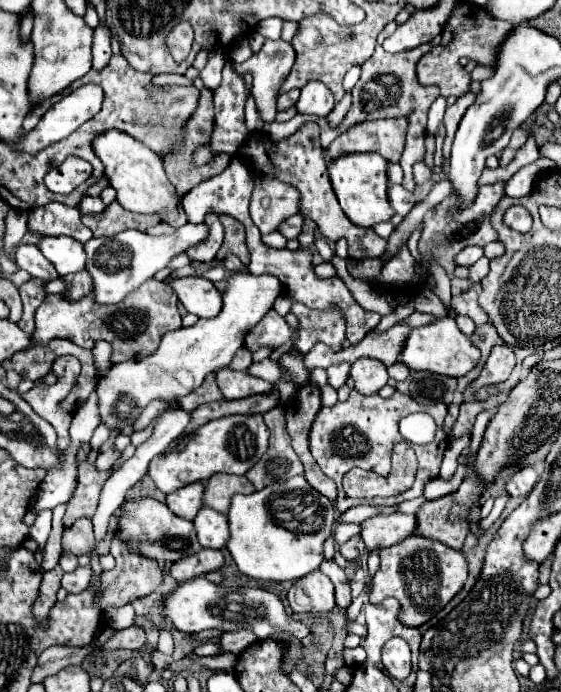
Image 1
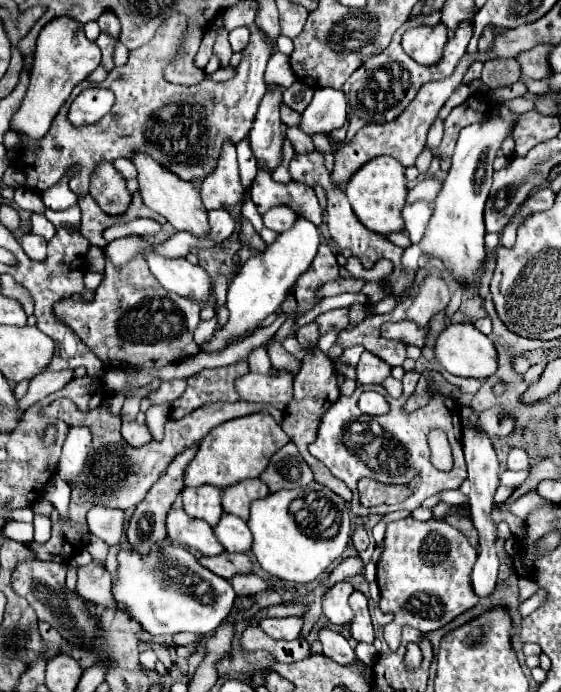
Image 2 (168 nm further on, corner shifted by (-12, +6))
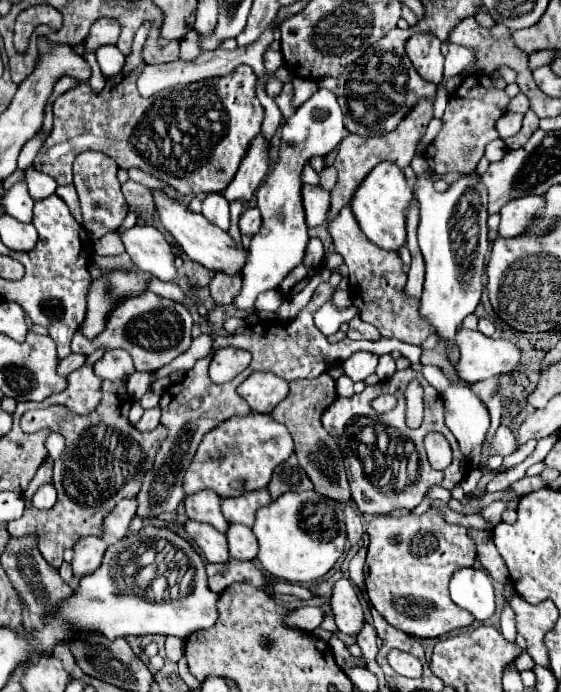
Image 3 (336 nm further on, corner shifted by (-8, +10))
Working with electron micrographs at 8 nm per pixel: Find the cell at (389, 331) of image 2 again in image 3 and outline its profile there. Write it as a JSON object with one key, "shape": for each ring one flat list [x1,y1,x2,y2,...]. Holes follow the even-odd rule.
{"shape":[[350,207,346,211,340,211,336,221,328,225,328,231,334,239,336,253,344,257,344,263,350,269,350,297,352,305,360,311,360,319,374,325,382,337,394,337,410,345,420,345,428,335,428,321,420,321,416,309,420,307,420,301,414,297,408,297,404,293,406,275,402,271,402,261,398,253,388,253,384,249,376,249,368,237,358,227,358,221]]}

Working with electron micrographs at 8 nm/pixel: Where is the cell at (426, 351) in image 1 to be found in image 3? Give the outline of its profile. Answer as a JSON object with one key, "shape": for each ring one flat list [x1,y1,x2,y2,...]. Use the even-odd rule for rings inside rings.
{"shape":[[460,329,460,333,456,333,456,343,462,353,458,375,468,383,508,375,520,365,522,351,508,339,490,339,480,331]]}

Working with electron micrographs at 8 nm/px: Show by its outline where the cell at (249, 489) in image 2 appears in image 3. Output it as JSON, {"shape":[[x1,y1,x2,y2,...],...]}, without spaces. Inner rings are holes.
{"shape":[[262,489,258,493,246,493,244,497,228,497,222,499,222,513,230,523,242,523,246,527,254,525,254,515,260,507,270,505,270,493,268,489]]}

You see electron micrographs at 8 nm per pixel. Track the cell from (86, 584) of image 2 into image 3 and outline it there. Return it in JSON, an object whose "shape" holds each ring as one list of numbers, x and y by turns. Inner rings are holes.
{"shape":[[86,535,80,537,80,541,76,541,72,549,74,549,74,559,72,559,74,577,82,577,84,573,92,573,92,569,100,567,100,561,106,551,106,543,100,537]]}

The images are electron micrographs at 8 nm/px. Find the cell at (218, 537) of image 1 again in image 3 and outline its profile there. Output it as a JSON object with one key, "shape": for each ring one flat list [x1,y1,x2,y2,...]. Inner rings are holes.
{"shape":[[230,525,228,533,228,547,230,547,230,557,238,561,254,561,258,553,258,541,252,529,246,525]]}

